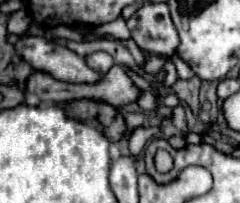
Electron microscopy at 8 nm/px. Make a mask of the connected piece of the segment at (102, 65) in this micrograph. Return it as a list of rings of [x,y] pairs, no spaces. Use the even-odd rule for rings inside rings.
[[[96,51],[96,53],[92,53],[92,55],[86,57],[86,63],[88,63],[88,67],[94,69],[96,73],[104,75],[104,73],[114,65],[114,59],[112,59],[108,53],[104,53],[104,51]]]

